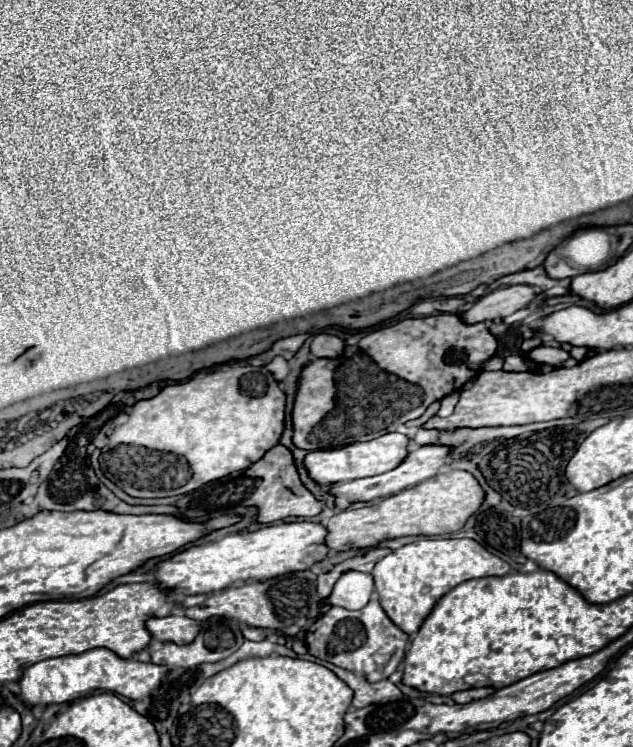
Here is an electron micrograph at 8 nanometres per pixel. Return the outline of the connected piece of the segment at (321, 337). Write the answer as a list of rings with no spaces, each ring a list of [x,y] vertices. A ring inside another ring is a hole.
[[[318,333],[310,343],[310,353],[314,357],[338,357],[344,351],[344,341],[336,335]]]

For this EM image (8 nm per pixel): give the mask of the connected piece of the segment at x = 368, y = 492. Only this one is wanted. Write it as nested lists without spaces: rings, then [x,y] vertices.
[[[410,443],[408,445],[408,455],[406,459],[394,467],[392,471],[388,473],[380,473],[380,475],[374,475],[374,477],[364,477],[364,479],[354,479],[354,481],[344,481],[344,483],[334,483],[334,485],[328,485],[326,491],[334,497],[334,507],[336,509],[348,509],[350,505],[358,503],[358,501],[374,501],[374,499],[380,499],[380,497],[388,497],[388,495],[394,495],[402,489],[408,489],[408,487],[414,487],[430,477],[434,477],[442,467],[446,467],[450,463],[450,457],[448,457],[448,449],[444,449],[442,445],[428,445],[428,447],[420,447],[416,443]]]

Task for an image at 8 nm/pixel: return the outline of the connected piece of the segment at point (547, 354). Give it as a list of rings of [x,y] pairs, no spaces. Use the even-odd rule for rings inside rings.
[[[536,347],[534,351],[530,351],[530,359],[536,363],[548,363],[554,367],[560,367],[566,359],[568,359],[568,351],[564,349],[554,349],[554,347]]]

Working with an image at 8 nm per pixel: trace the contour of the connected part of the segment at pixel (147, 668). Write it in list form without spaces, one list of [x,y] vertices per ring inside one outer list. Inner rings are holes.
[[[98,647],[98,649],[78,653],[78,655],[44,659],[40,663],[30,665],[20,679],[20,689],[22,689],[20,699],[26,705],[34,707],[34,705],[76,701],[94,691],[112,691],[126,699],[136,701],[136,699],[144,699],[150,691],[154,691],[166,673],[168,673],[166,665],[142,663],[136,659],[122,659],[106,647]]]

